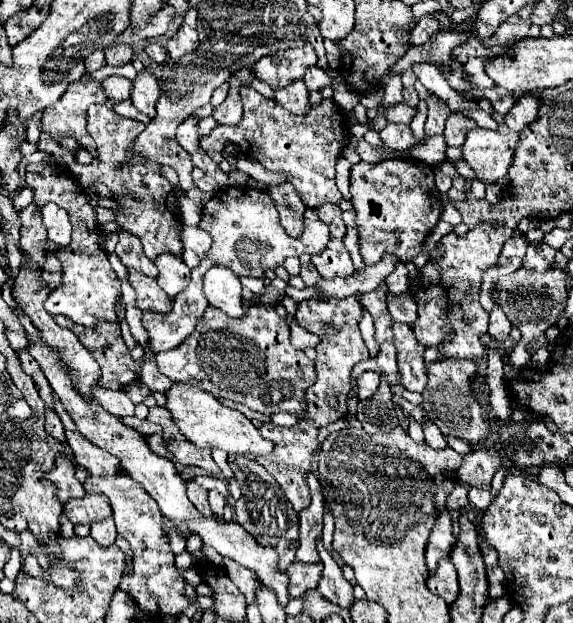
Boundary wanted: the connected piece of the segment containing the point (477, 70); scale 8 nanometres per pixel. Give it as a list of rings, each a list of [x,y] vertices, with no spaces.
[[[478,57],[478,59],[470,59],[466,65],[464,65],[464,77],[474,83],[478,89],[488,89],[488,87],[494,87],[494,81],[486,75],[484,71],[484,63],[486,63],[486,57]]]

